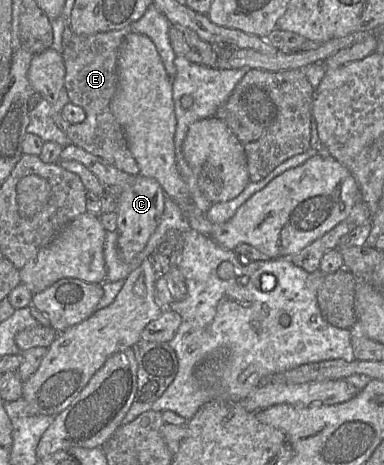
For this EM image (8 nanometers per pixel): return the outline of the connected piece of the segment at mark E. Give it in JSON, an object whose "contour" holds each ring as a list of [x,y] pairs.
{"contour":[[[130,26],[90,35],[74,35],[63,46],[61,54],[65,64],[64,89],[69,102],[83,108],[86,114],[84,121],[70,125],[65,132],[66,136],[72,144],[104,159],[117,169],[136,176],[139,174],[138,164],[127,146],[122,127],[110,109],[118,83],[119,50],[125,37],[132,32]]]}

